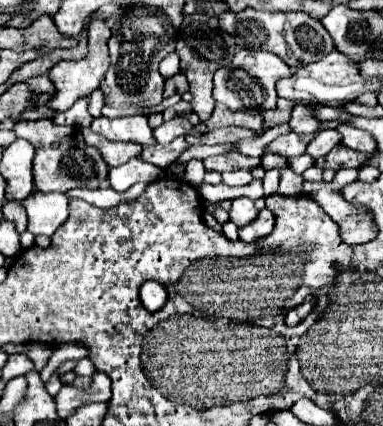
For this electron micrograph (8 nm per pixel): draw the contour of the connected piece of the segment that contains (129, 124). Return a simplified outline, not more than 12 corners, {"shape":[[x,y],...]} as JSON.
{"shape":[[147,116],[105,118],[91,130],[113,142],[155,144]]}

